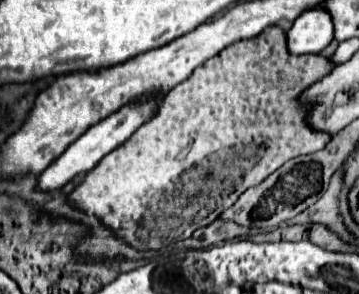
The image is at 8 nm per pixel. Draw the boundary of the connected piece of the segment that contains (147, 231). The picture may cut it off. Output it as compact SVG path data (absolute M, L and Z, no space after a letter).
M272 25L272 27L266 27L260 35L256 37L250 37L250 39L240 39L228 47L224 47L218 55L214 55L212 59L208 59L206 63L202 63L200 67L194 69L194 73L184 81L180 83L178 87L174 87L174 91L170 91L170 95L166 95L166 99L162 99L158 103L158 111L146 121L142 123L128 141L124 141L120 147L116 147L112 153L108 153L92 171L86 173L86 177L74 187L74 191L68 195L68 205L80 209L82 213L90 215L90 205L98 205L96 211L94 211L94 217L104 225L108 227L120 241L128 243L130 247L134 247L136 251L150 251L150 249L160 249L164 245L170 245L174 241L184 241L188 239L198 227L206 227L210 225L212 221L216 221L220 217L220 213L228 207L232 207L236 203L236 199L250 187L262 183L274 169L278 169L280 165L284 165L288 159L294 159L298 155L308 155L308 153L314 153L314 151L320 151L328 141L330 137L324 135L324 133L318 133L318 131L312 131L308 125L306 125L306 109L302 103L298 103L298 95L310 87L312 83L316 83L318 79L322 79L324 75L328 75L328 71L332 69L334 65L322 57L322 55L290 55L286 51L286 33L284 29Z

